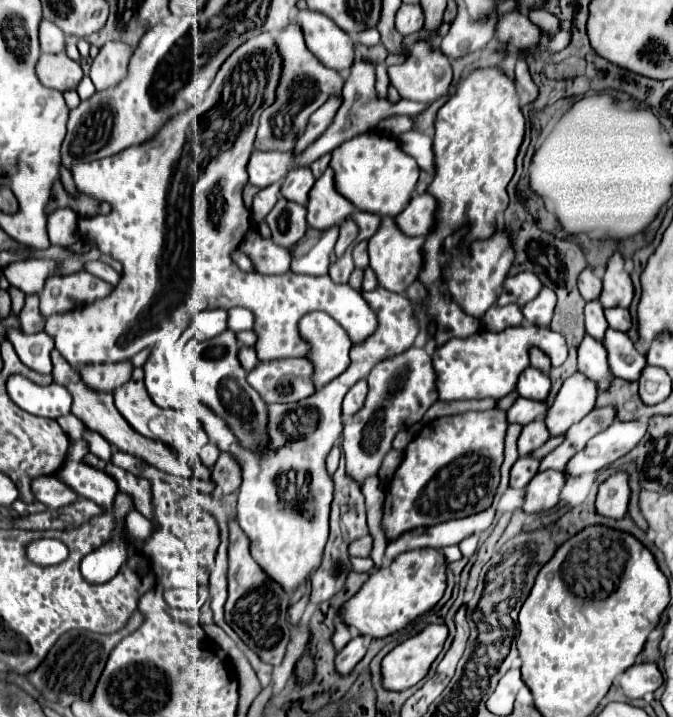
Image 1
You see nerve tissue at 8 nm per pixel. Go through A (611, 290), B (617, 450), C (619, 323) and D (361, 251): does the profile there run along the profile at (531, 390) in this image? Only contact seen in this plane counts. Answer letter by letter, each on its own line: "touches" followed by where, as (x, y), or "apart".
A: apart
B: apart
C: apart
D: apart

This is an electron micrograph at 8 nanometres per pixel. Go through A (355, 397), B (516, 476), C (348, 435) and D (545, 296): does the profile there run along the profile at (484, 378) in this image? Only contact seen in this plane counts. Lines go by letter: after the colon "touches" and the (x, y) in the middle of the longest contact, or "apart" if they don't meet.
A: apart
B: apart
C: touches (436, 374)
D: touches (536, 325)

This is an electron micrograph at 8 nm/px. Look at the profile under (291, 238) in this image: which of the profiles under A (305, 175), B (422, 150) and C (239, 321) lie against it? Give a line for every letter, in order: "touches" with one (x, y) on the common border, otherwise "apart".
A: touches (293, 201)
B: apart
C: apart

